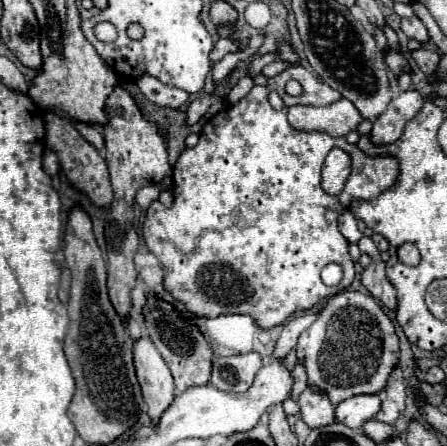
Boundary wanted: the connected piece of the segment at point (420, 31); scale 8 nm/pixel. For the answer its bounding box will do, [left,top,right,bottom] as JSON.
[401,16,429,44]

